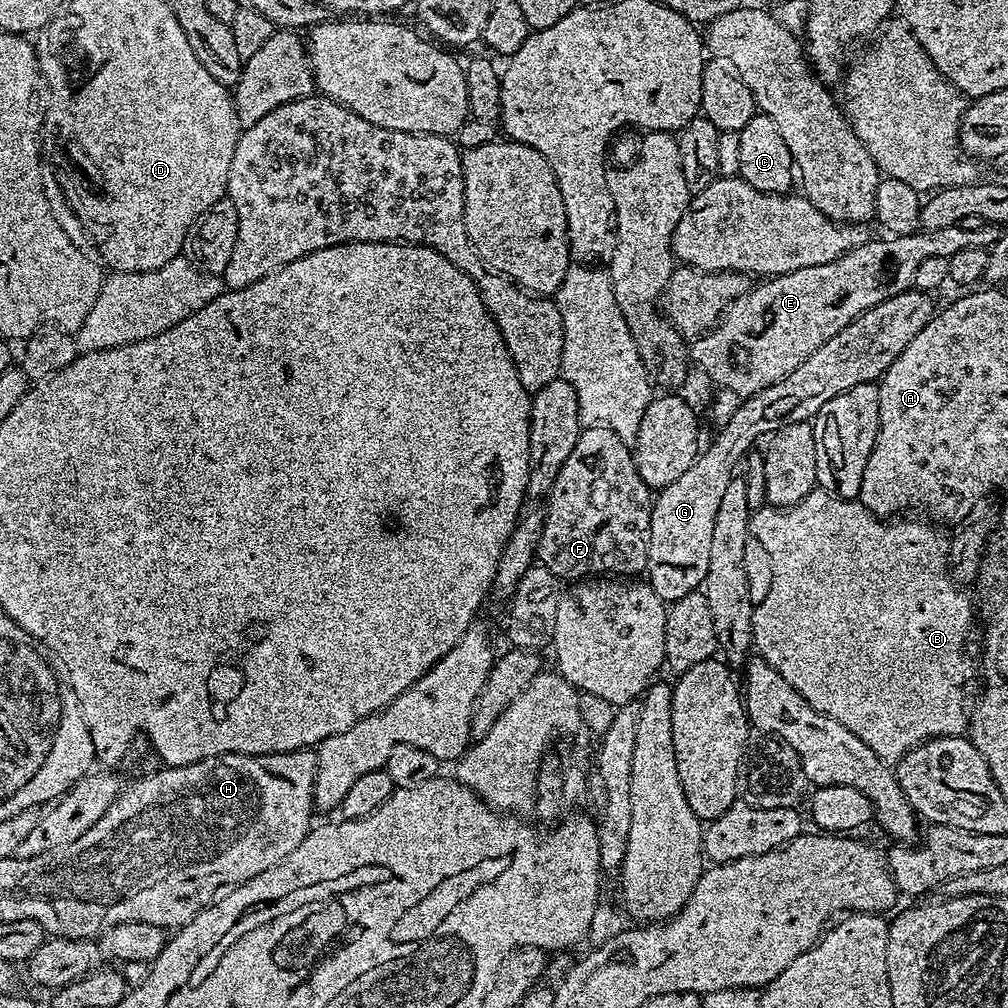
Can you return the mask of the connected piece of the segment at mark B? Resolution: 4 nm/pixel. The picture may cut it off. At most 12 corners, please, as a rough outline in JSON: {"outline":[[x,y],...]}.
{"outline":[[755,509],[759,659],[890,766],[965,735],[974,600],[912,518]]}

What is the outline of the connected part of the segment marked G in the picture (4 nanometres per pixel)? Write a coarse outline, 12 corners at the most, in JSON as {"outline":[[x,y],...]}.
{"outline":[[878,302],[741,399],[659,489],[646,583],[671,602],[710,566],[714,514],[760,439],[879,381],[934,315]]}

